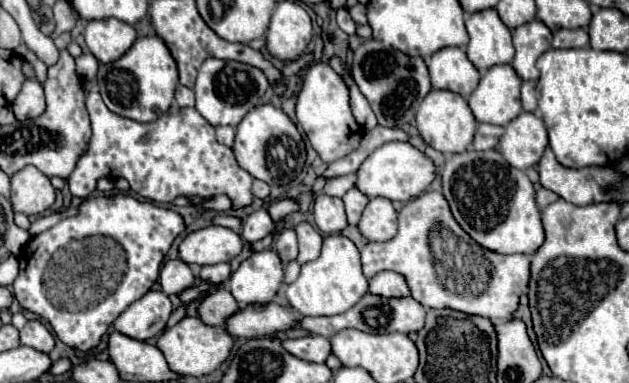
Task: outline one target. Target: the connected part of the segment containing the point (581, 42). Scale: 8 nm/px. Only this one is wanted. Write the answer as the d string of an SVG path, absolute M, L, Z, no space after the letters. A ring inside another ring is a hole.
M583 28L577 30L557 30L553 34L553 48L585 48L589 44L589 36Z

